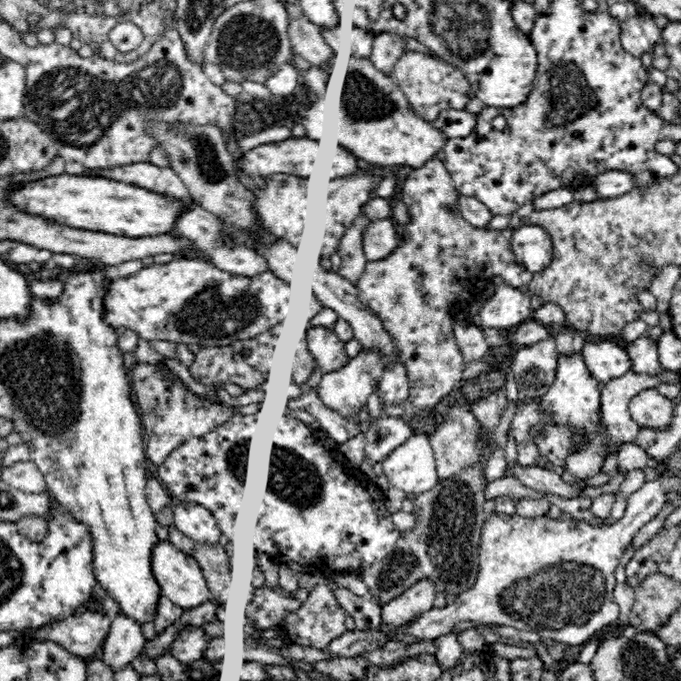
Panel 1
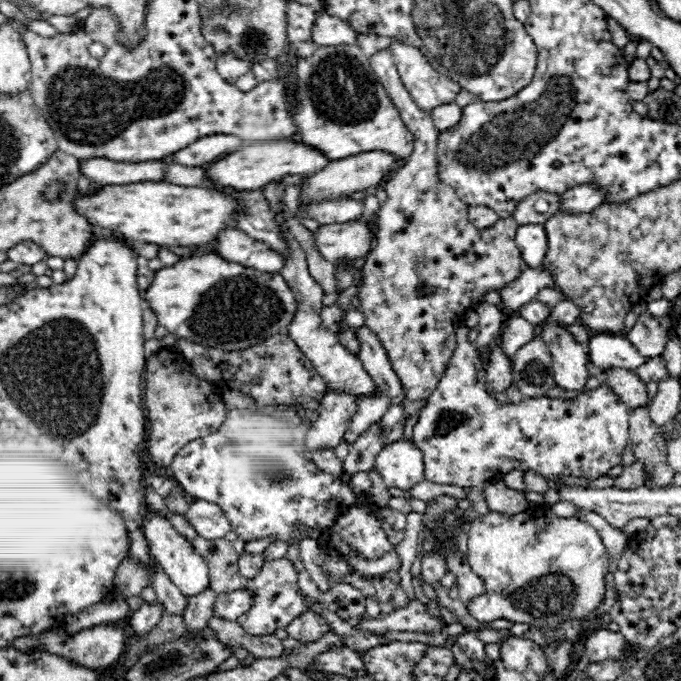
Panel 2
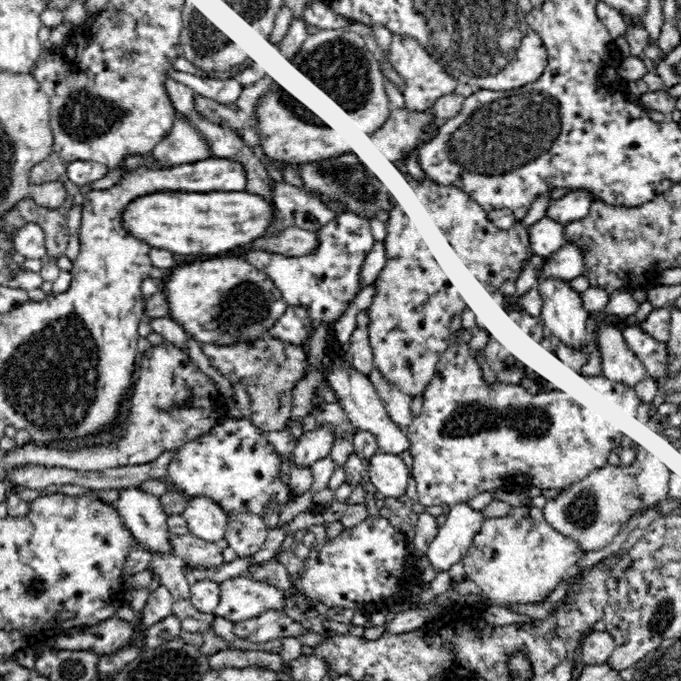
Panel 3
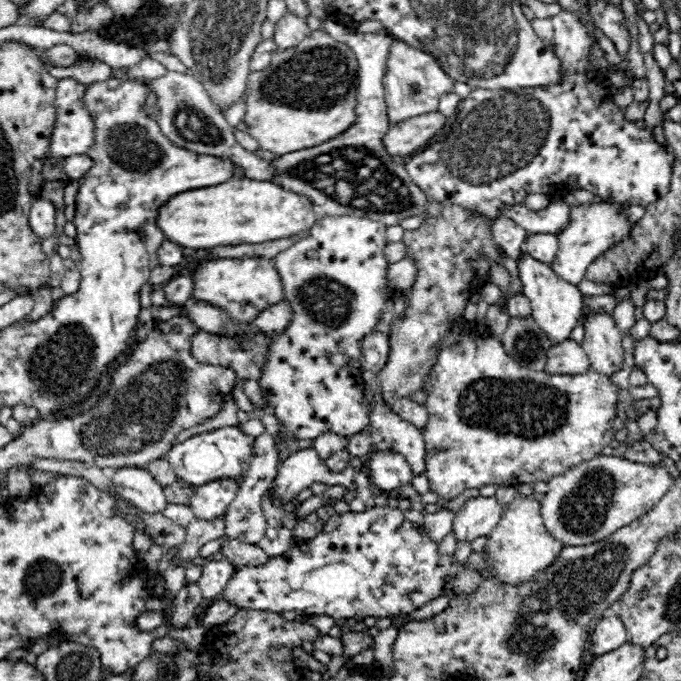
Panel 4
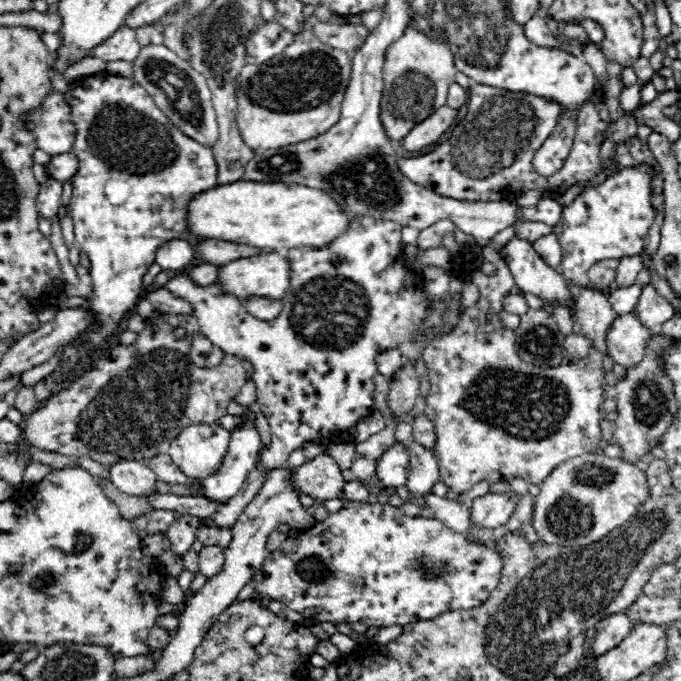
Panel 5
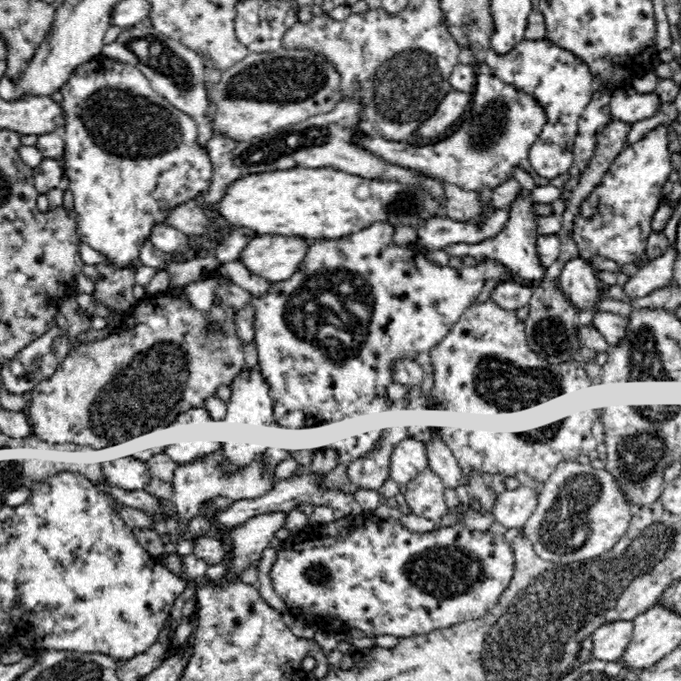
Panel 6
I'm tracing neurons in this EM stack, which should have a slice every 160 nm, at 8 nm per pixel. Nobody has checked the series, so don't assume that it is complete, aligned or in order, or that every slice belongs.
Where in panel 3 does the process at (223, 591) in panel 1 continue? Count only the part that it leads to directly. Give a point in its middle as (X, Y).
(200, 555)

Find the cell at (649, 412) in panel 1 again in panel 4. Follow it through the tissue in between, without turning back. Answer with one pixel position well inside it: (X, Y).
(603, 344)

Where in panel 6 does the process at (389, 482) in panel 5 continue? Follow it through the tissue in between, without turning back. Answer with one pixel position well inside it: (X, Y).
(409, 459)

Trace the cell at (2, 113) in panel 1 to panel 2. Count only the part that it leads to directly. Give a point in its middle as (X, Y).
(3, 67)

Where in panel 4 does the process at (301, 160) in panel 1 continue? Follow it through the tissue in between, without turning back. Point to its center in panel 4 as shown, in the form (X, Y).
(49, 364)

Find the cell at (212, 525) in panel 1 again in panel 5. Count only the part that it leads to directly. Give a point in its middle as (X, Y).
(245, 444)

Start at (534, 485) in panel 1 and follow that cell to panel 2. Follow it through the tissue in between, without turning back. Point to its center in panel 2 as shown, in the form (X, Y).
(618, 506)

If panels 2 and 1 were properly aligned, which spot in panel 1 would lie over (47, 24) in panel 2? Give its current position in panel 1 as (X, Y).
(42, 23)

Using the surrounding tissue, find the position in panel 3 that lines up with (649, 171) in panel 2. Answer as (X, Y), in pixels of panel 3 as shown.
(653, 166)

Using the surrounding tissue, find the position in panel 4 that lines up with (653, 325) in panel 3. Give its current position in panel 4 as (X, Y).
(646, 333)

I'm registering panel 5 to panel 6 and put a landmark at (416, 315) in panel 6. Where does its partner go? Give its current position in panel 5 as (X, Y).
(417, 326)

